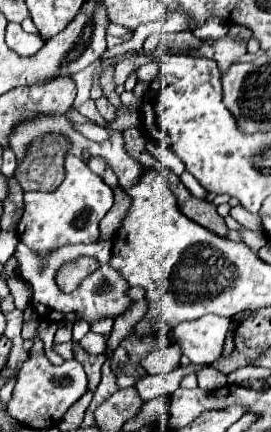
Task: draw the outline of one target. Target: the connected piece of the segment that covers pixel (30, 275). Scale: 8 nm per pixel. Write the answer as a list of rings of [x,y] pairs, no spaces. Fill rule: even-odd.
[[[100,239],[100,241],[94,241],[94,243],[64,245],[64,247],[56,249],[56,251],[50,251],[46,257],[40,257],[36,251],[32,251],[30,247],[26,247],[24,243],[18,243],[16,255],[18,255],[18,261],[20,261],[20,277],[22,277],[22,281],[26,281],[26,283],[30,285],[30,291],[32,291],[30,303],[32,303],[32,309],[36,311],[36,315],[38,315],[40,319],[46,319],[46,309],[48,309],[48,311],[50,311],[52,315],[56,315],[56,317],[58,317],[58,313],[60,313],[58,321],[64,321],[64,317],[66,317],[68,321],[74,321],[74,319],[78,317],[78,319],[86,321],[88,325],[92,325],[92,323],[96,323],[96,321],[100,321],[100,319],[106,319],[106,317],[116,319],[116,317],[122,315],[122,313],[130,307],[130,303],[132,303],[132,299],[128,297],[128,283],[122,279],[122,275],[120,275],[116,269],[112,269],[112,267],[108,265],[110,255],[112,255],[112,243],[110,243],[110,241],[102,241],[102,239]],[[82,255],[96,257],[96,259],[100,261],[100,267],[98,267],[92,275],[88,275],[86,279],[82,279],[82,283],[80,283],[72,293],[62,293],[55,282],[58,267],[64,265],[66,261],[74,261],[74,259],[78,259],[78,257],[82,257]],[[104,283],[108,285],[108,289],[102,291],[102,293],[94,293],[94,289],[100,287],[100,285],[104,285]]]

